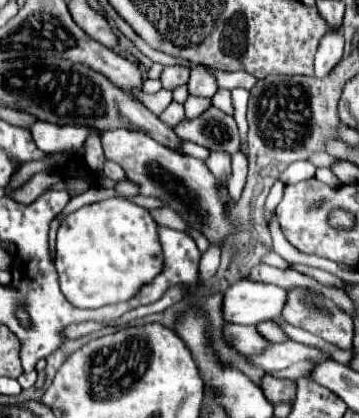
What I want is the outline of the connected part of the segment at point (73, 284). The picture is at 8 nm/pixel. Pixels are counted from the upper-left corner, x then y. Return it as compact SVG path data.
M108 198L90 206L82 206L80 210L68 214L58 228L56 270L60 276L60 288L64 296L76 308L100 308L104 304L130 300L162 270L162 248L158 242L156 222L152 220L146 208L126 198Z

